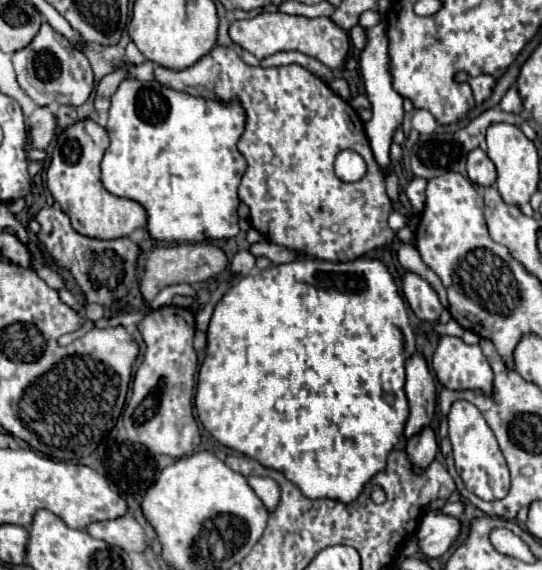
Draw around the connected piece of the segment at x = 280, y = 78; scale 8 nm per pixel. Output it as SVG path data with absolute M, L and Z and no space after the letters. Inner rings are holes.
M214 47L196 65L174 71L156 67L156 81L162 85L184 91L194 97L208 97L230 101L238 97L246 109L246 131L238 141L238 151L246 159L246 171L240 183L240 201L250 207L250 225L260 231L270 243L284 245L296 251L300 257L316 257L326 261L354 261L362 255L384 247L394 239L394 231L388 227L388 215L394 211L390 197L386 197L384 175L372 157L364 123L344 99L340 99L322 79L314 77L300 65L286 67L250 67L230 47ZM352 149L364 157L368 171L366 177L356 183L344 183L334 175L334 159L340 151Z

